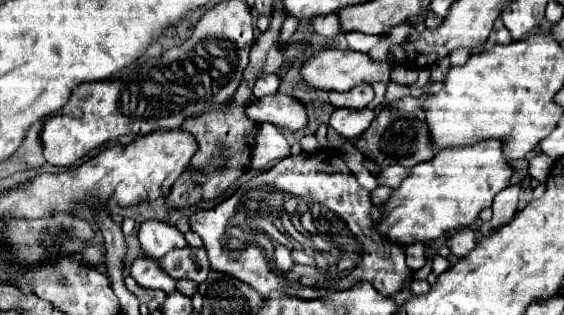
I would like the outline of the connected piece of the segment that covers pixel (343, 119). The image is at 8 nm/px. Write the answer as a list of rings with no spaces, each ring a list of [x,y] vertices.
[[[334,109],[332,117],[330,117],[330,125],[336,129],[336,133],[340,133],[346,139],[358,137],[362,135],[368,125],[374,119],[374,111],[372,109]]]

